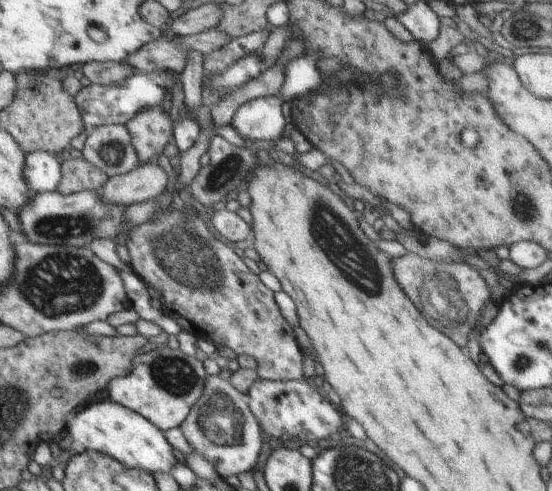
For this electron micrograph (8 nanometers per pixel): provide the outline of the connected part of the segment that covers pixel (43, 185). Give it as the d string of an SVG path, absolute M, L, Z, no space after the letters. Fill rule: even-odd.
M33 151L24 158L23 176L31 194L50 193L56 190L61 180L61 161L51 153Z

